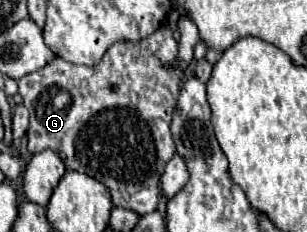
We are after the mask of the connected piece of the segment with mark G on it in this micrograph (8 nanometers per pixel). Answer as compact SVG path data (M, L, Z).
M161 26L141 42L113 42L97 66L77 66L55 56L41 70L19 78L19 94L29 110L29 150L53 150L61 156L67 170L87 172L87 176L103 182L111 190L113 206L149 214L157 210L159 178L165 164L175 154L175 144L169 132L177 94L183 80L183 68L177 64L177 40L169 26Z

